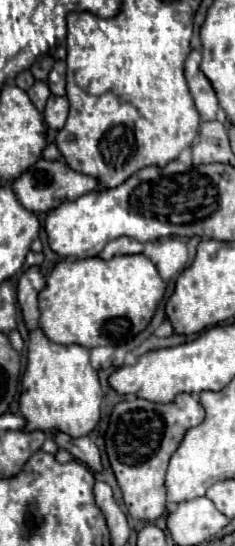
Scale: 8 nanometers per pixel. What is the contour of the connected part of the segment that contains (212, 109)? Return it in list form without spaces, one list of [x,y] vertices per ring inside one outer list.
[[[192,50],[190,56],[186,58],[184,74],[186,74],[190,94],[194,98],[194,104],[198,108],[202,120],[216,120],[218,100],[216,100],[210,80],[200,72],[200,52],[198,50]]]

